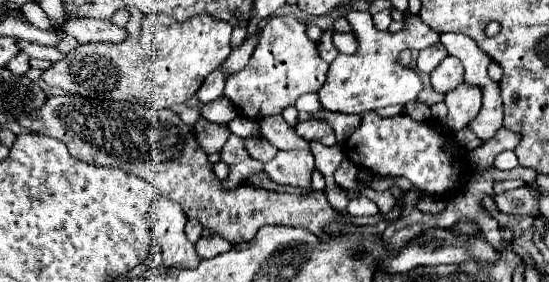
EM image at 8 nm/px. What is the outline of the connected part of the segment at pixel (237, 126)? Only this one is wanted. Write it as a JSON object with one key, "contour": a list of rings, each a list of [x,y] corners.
{"contour":[[[238,116],[238,118],[234,118],[232,122],[228,122],[228,128],[230,128],[232,134],[242,136],[242,138],[246,138],[248,134],[250,134],[250,136],[260,134],[260,124],[258,124],[256,120],[244,118],[244,116]]]}

